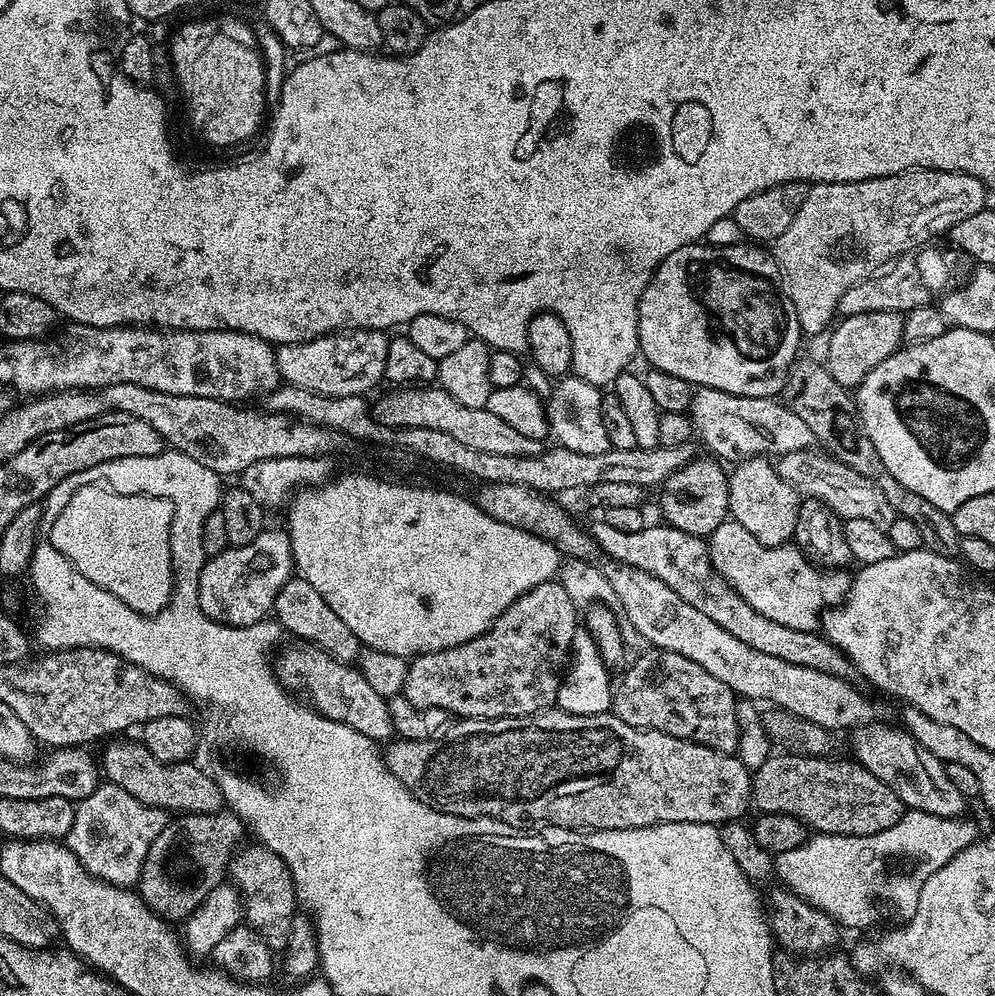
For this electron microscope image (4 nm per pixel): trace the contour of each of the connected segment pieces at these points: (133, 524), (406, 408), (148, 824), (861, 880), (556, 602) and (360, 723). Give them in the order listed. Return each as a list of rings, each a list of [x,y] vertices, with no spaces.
[[[91,484],[85,488],[79,488],[69,498],[62,510],[62,514],[58,514],[56,521],[47,529],[46,539],[52,544],[54,550],[58,550],[60,554],[65,555],[65,558],[73,564],[73,568],[78,574],[85,575],[90,582],[94,582],[95,586],[109,591],[116,598],[120,598],[126,606],[130,606],[130,609],[138,613],[139,616],[156,616],[163,608],[168,607],[168,603],[172,601],[172,593],[174,591],[174,569],[170,558],[170,530],[172,529],[173,518],[174,506],[166,498],[161,496],[127,496],[126,494],[118,494],[107,486]]]
[[[408,386],[397,387],[389,396],[380,396],[371,405],[372,417],[382,426],[391,428],[427,427],[430,430],[445,431],[458,442],[473,447],[474,450],[483,450],[492,454],[507,454],[515,457],[534,457],[544,449],[542,440],[519,434],[516,429],[499,416],[490,412],[486,407],[480,409],[468,408],[460,404],[436,386]]]
[[[104,782],[94,790],[94,794],[76,804],[66,843],[92,876],[108,884],[117,884],[119,888],[131,889],[139,881],[154,838],[158,838],[169,823],[169,813],[164,809],[146,806],[138,802],[138,798],[126,794],[126,790]]]
[[[905,811],[904,816],[897,824],[890,826],[890,830],[882,830],[878,834],[870,834],[869,836],[826,836],[823,834],[813,835],[811,838],[804,841],[802,846],[798,846],[794,850],[786,850],[779,853],[774,860],[774,872],[778,875],[782,872],[792,872],[792,884],[787,889],[796,896],[812,904],[816,908],[824,908],[833,904],[834,907],[840,908],[840,916],[838,920],[841,925],[844,924],[848,928],[868,928],[876,920],[876,907],[879,906],[880,900],[885,900],[888,904],[893,904],[898,911],[901,912],[904,918],[912,916],[914,910],[918,906],[918,898],[922,894],[922,886],[926,886],[926,878],[930,878],[930,874],[935,874],[936,871],[942,870],[942,866],[946,866],[946,862],[950,862],[950,858],[954,858],[966,846],[970,846],[978,839],[978,831],[976,832],[976,824],[969,818],[957,818],[954,816],[939,816],[938,814],[926,814],[925,812]]]
[[[553,578],[542,582],[538,586],[534,586],[534,590],[530,590],[526,594],[519,596],[516,601],[493,622],[491,628],[486,629],[482,634],[478,634],[478,638],[470,638],[470,642],[462,642],[453,648],[438,650],[437,652],[427,652],[426,654],[415,657],[408,665],[408,673],[406,674],[406,682],[404,683],[402,696],[405,700],[410,701],[415,708],[441,708],[442,710],[446,710],[453,717],[466,720],[493,720],[494,718],[506,718],[507,716],[532,716],[536,712],[549,711],[556,703],[562,673],[565,671],[566,665],[570,660],[572,639],[578,627],[576,612],[578,612],[578,606],[571,600],[570,595],[566,594],[566,590],[563,589],[559,579]]]
[[[296,642],[293,648],[283,648],[279,649],[280,657],[277,660],[275,657],[274,660],[274,675],[280,681],[281,688],[299,694],[327,720],[342,722],[374,742],[388,742],[393,739],[389,701],[380,696],[378,690],[373,690],[366,678],[362,678],[359,667],[343,664],[330,653],[307,642]]]

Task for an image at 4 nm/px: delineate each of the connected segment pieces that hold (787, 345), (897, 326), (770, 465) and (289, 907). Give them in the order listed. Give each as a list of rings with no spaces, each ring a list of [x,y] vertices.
[[[697,242],[674,250],[674,254],[670,254],[658,265],[656,273],[650,278],[650,282],[640,299],[640,321],[638,322],[638,330],[640,331],[639,351],[642,356],[644,352],[645,358],[649,360],[647,363],[651,367],[662,370],[666,374],[674,374],[674,378],[682,378],[690,385],[722,390],[735,396],[772,398],[781,391],[784,377],[787,376],[788,369],[797,359],[796,347],[799,346],[800,340],[802,341],[802,333],[795,314],[791,312],[785,297],[782,295],[780,265],[777,264],[775,255],[769,249],[767,252],[764,248],[767,247],[756,242],[741,242],[721,248],[715,248],[713,244],[707,242]]]
[[[874,310],[866,314],[845,316],[839,322],[840,325],[837,323],[827,333],[828,349],[825,350],[823,359],[834,382],[838,382],[843,388],[855,390],[859,388],[862,378],[866,378],[866,374],[870,374],[874,366],[878,366],[878,362],[886,362],[886,358],[890,358],[890,354],[901,347],[904,316],[899,312]]]
[[[763,456],[741,460],[736,469],[728,472],[728,510],[731,519],[737,520],[762,546],[787,544],[795,537],[801,497],[795,488],[780,477],[775,463]]]
[[[245,843],[232,857],[227,875],[240,891],[242,916],[246,924],[265,940],[270,949],[283,950],[290,938],[291,920],[298,911],[296,888],[292,885],[292,875],[286,862],[282,862],[278,854],[274,854],[274,850],[264,844],[251,843]]]

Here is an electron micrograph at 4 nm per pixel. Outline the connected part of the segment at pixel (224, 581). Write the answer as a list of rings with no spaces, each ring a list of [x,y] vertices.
[[[266,530],[246,546],[229,546],[223,548],[217,556],[205,559],[204,569],[198,578],[200,609],[211,620],[230,624],[233,628],[259,624],[267,617],[264,616],[267,612],[269,615],[275,609],[282,586],[286,586],[293,576],[292,539],[287,531]]]

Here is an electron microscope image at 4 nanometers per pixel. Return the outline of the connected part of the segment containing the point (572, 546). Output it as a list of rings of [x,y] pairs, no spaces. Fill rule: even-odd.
[[[484,484],[481,489],[480,496],[478,495],[479,511],[490,514],[498,522],[506,522],[550,542],[561,554],[567,554],[573,561],[591,561],[594,557],[592,555],[597,555],[596,541],[585,529],[583,532],[578,525],[572,524],[571,514],[562,505],[555,504],[551,495],[530,486],[513,484]]]

